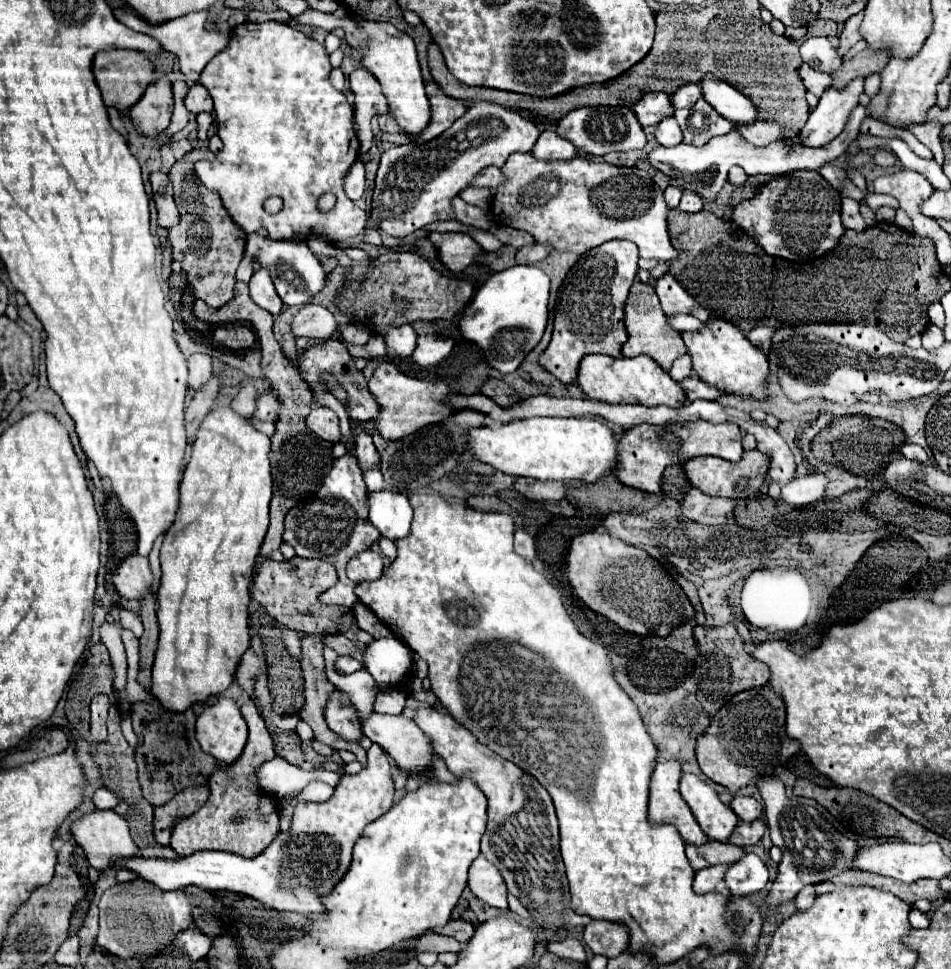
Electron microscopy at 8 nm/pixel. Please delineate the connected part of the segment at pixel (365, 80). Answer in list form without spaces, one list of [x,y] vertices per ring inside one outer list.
[[[364,67],[356,69],[350,75],[350,89],[356,95],[356,103],[354,103],[354,123],[356,125],[354,127],[360,139],[360,153],[366,153],[374,137],[370,129],[370,119],[372,115],[388,113],[388,103],[380,91],[378,79]]]

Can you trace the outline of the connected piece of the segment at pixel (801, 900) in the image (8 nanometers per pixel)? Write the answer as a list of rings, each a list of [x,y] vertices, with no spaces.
[[[808,885],[806,889],[802,889],[802,891],[798,893],[798,897],[796,897],[796,907],[798,907],[798,909],[808,909],[808,907],[812,907],[814,897],[816,897],[814,885]]]

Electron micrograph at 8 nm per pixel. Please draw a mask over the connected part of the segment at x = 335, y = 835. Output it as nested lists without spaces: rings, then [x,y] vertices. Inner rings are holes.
[[[372,745],[368,749],[368,763],[366,767],[356,773],[356,775],[342,775],[336,793],[332,795],[330,801],[326,803],[300,802],[294,809],[294,821],[288,833],[278,833],[276,839],[256,857],[242,857],[236,853],[226,853],[226,851],[198,851],[188,857],[178,857],[178,859],[144,859],[144,857],[134,857],[134,859],[118,859],[114,863],[116,867],[126,867],[138,873],[142,879],[154,883],[162,891],[174,891],[174,889],[184,889],[188,885],[196,885],[208,891],[232,891],[240,895],[248,895],[258,899],[270,909],[276,911],[294,911],[302,913],[306,917],[324,917],[326,907],[322,905],[322,897],[328,895],[348,873],[350,863],[352,863],[352,847],[354,843],[362,837],[364,827],[376,821],[380,815],[384,815],[394,801],[394,783],[392,783],[392,765],[382,751],[382,747]]]

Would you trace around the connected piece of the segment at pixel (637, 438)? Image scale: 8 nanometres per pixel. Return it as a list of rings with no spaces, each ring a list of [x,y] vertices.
[[[642,423],[624,433],[618,443],[618,459],[622,459],[622,467],[618,467],[616,477],[634,489],[642,489],[648,493],[660,493],[662,489],[662,473],[666,467],[676,463],[686,463],[692,457],[716,455],[726,461],[742,459],[742,435],[738,425],[734,423],[668,423],[668,425],[650,425]]]

